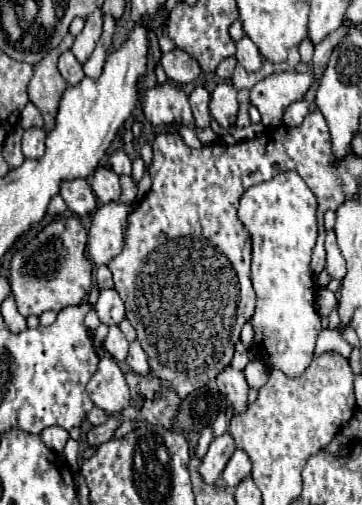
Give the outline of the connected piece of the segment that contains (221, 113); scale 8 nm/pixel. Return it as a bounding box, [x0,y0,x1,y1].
[210,82,238,130]

